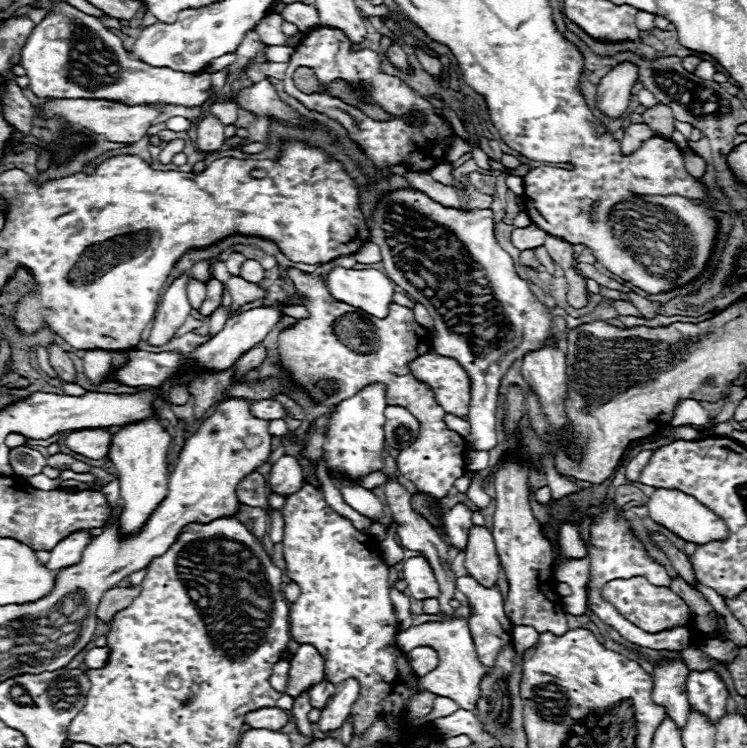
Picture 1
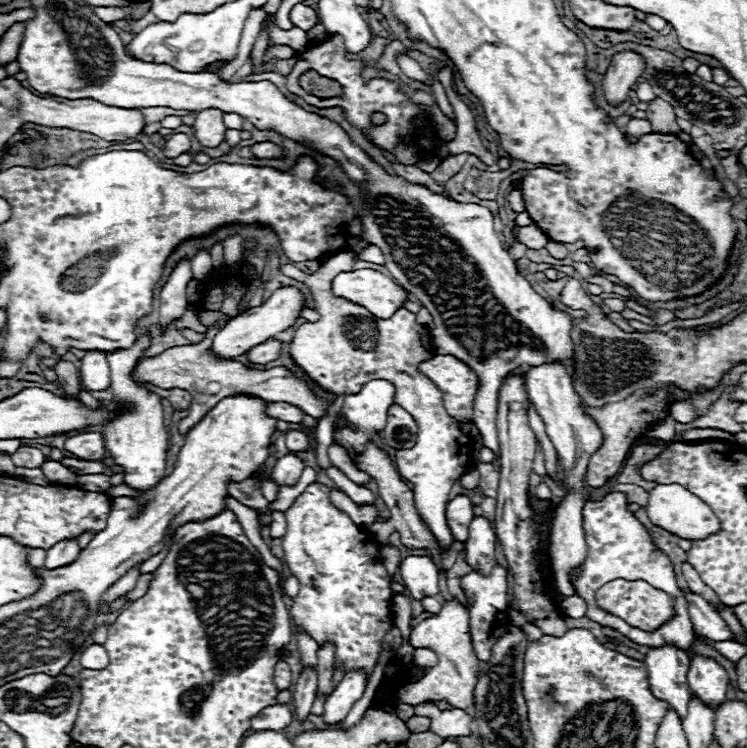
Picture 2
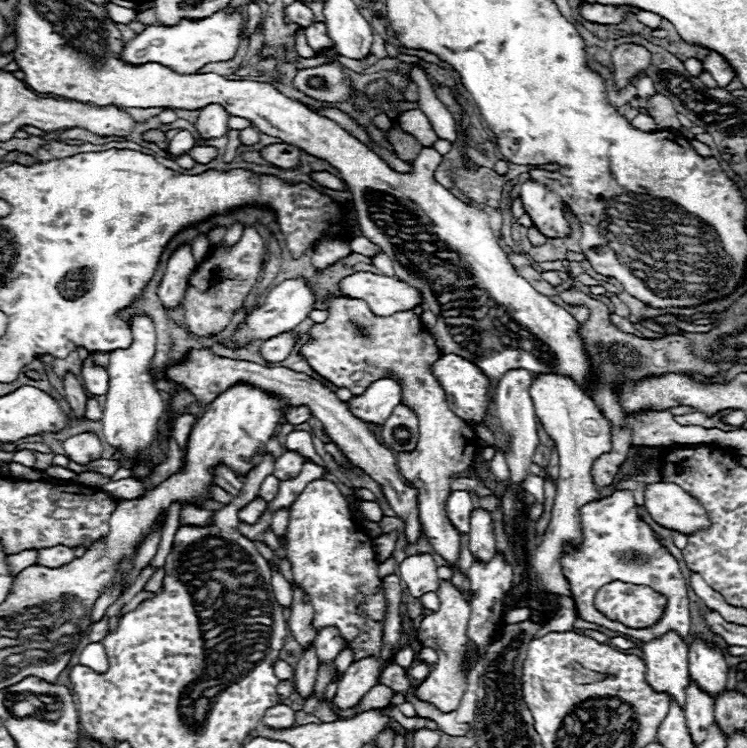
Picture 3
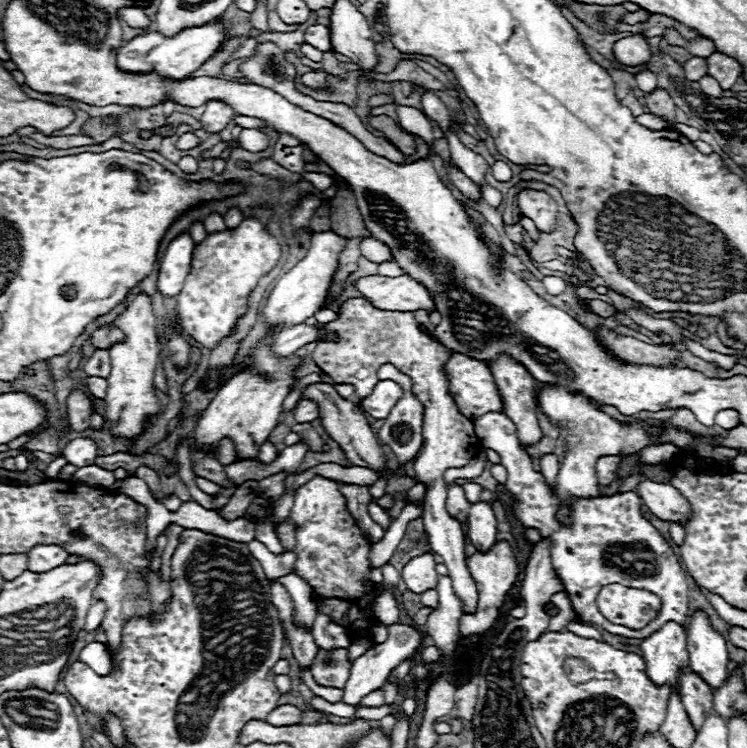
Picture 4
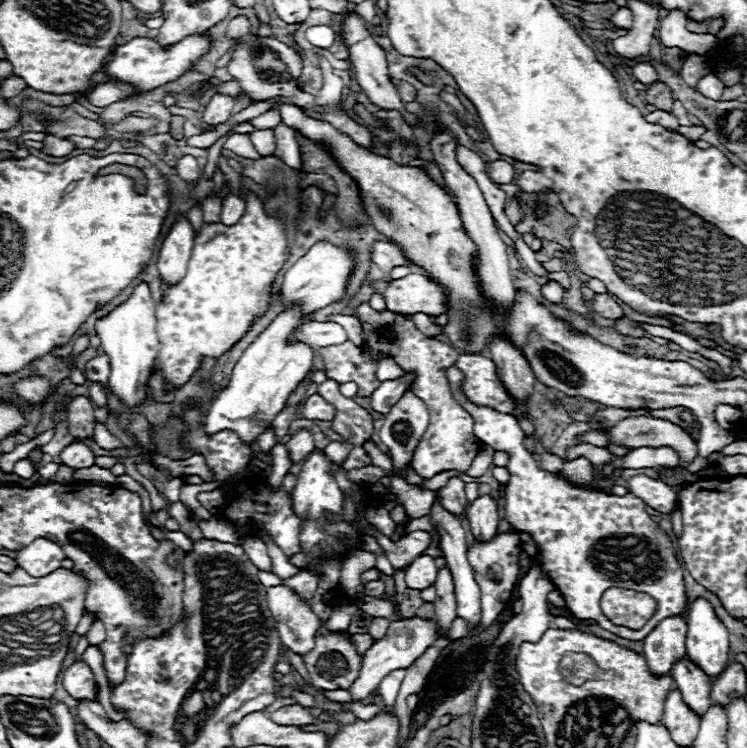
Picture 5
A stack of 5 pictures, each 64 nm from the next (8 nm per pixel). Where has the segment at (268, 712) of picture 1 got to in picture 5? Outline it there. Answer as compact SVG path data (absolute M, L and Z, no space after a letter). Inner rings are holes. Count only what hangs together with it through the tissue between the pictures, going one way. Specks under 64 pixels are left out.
M292 704L292 706L282 706L270 714L270 720L276 724L294 724L294 726L304 726L314 722L314 716L308 712L308 708Z

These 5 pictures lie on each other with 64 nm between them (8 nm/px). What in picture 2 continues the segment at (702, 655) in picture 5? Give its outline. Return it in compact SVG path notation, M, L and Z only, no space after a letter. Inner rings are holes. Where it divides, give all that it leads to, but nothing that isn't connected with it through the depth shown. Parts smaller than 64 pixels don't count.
M696 656L690 662L688 670L688 684L690 684L690 694L698 696L702 704L710 704L710 708L718 708L722 700L726 700L726 690L728 690L728 674L722 666L718 666L714 660Z

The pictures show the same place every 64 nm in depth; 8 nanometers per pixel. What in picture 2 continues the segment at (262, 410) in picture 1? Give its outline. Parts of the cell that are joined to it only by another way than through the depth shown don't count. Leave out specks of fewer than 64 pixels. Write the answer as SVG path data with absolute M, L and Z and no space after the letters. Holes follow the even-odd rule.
M270 402L266 406L266 416L286 420L286 422L302 422L304 412L292 404L286 404L286 402Z

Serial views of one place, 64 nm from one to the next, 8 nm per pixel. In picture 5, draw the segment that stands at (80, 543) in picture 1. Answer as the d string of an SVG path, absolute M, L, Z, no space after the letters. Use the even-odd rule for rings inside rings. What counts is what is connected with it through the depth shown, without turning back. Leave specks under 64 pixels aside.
M38 538L30 546L20 550L16 560L26 572L30 572L30 576L46 576L52 570L60 568L60 560L64 560L64 552L58 544Z

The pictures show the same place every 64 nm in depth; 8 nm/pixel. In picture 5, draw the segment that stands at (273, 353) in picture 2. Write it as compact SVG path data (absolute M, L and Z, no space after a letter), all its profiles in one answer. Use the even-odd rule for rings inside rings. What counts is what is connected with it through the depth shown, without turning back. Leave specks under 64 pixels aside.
M310 322L302 324L298 332L290 340L302 340L304 344L310 344L314 348L342 344L346 340L346 334L340 324L334 322Z

